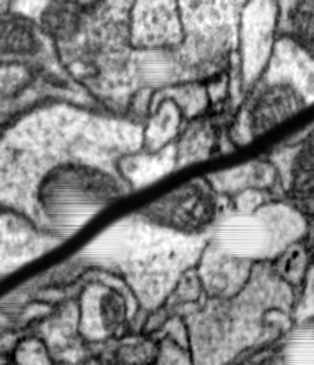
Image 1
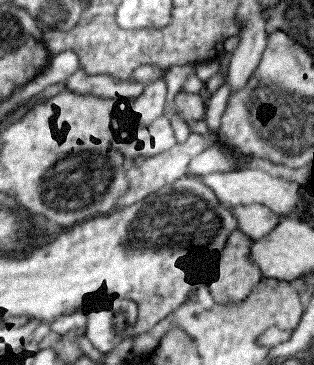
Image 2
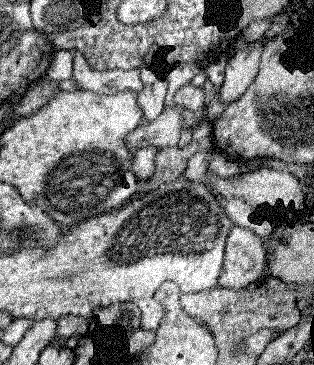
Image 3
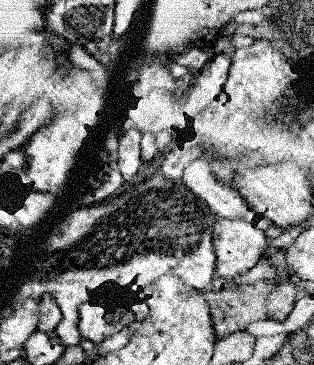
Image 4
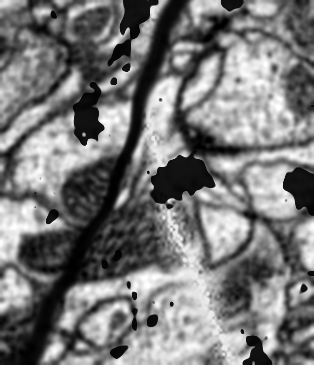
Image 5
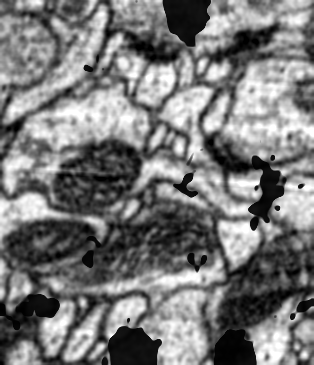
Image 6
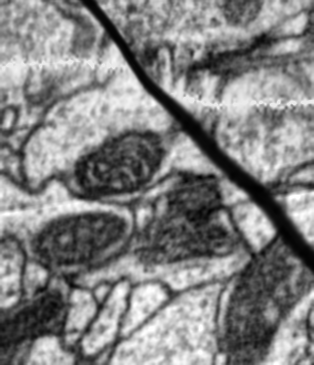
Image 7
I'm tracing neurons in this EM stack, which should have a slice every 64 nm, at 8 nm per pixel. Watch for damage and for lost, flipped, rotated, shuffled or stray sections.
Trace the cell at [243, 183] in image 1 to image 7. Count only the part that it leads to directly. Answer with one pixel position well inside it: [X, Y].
[307, 217]

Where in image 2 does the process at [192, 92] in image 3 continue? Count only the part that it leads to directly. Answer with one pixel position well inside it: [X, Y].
[190, 107]

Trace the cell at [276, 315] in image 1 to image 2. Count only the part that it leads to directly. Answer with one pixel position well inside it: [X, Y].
[275, 336]

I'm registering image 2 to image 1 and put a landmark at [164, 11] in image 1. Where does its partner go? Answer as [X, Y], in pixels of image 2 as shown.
[157, 0]

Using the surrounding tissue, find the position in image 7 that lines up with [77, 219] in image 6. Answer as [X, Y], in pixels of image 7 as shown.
[94, 210]

